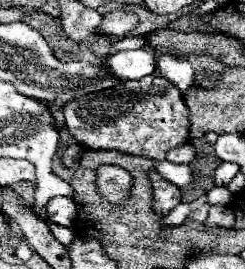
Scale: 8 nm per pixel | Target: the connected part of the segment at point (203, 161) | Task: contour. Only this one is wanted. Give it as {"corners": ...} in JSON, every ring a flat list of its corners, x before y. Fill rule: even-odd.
{"corners":[[205,136,191,140,191,142,195,146,195,158,191,162,191,168,195,172,195,182,189,188,181,190,183,202,189,202,191,198,199,198,207,190,215,188,215,170,221,164,221,160,215,158,213,144,209,144]]}

